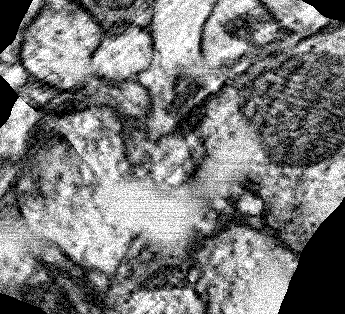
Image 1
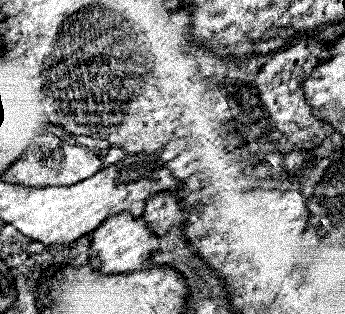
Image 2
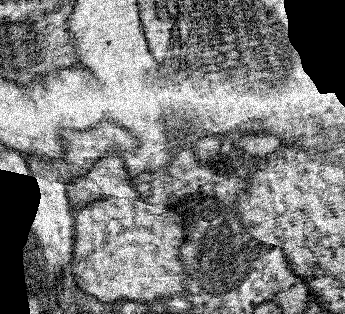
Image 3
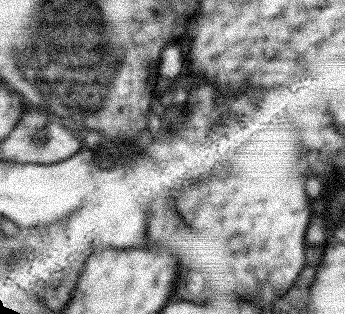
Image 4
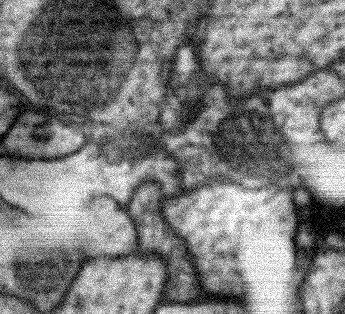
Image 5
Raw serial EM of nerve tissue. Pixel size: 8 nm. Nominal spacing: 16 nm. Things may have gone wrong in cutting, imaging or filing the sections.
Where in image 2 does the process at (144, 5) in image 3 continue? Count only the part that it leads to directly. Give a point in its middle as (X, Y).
(47, 162)

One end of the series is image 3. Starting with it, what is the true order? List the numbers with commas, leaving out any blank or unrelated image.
3, 5, 4, 1, 2

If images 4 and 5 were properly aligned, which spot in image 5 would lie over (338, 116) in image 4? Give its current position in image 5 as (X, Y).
(329, 132)

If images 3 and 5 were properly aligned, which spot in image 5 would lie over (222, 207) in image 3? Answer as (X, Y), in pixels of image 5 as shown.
(232, 116)

